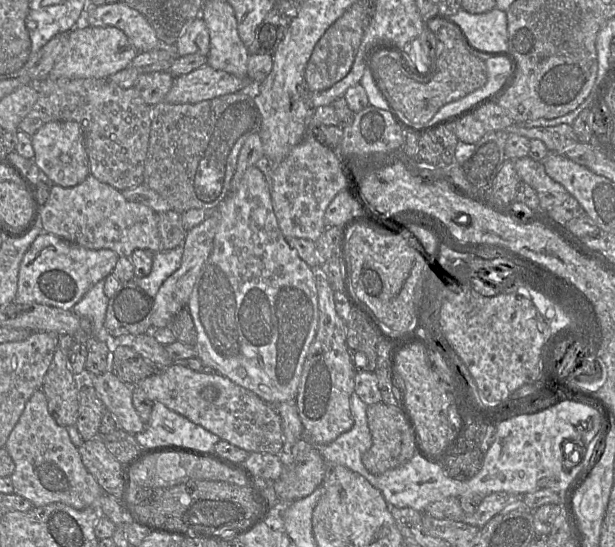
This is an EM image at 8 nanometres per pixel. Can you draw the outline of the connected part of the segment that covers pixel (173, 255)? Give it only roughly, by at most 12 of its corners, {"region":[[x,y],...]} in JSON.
{"region":[[183,243],[154,253],[151,272],[136,283],[155,298],[180,267]]}

